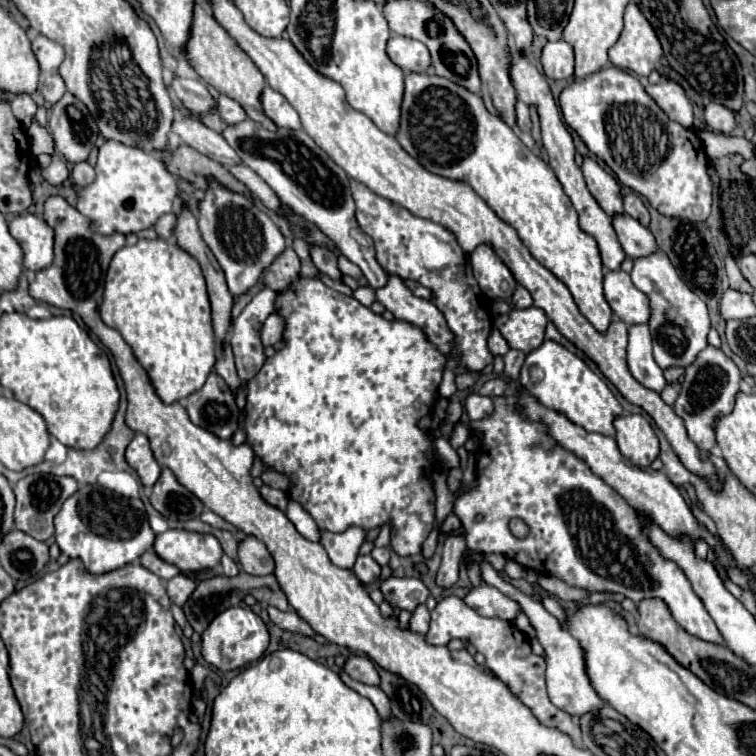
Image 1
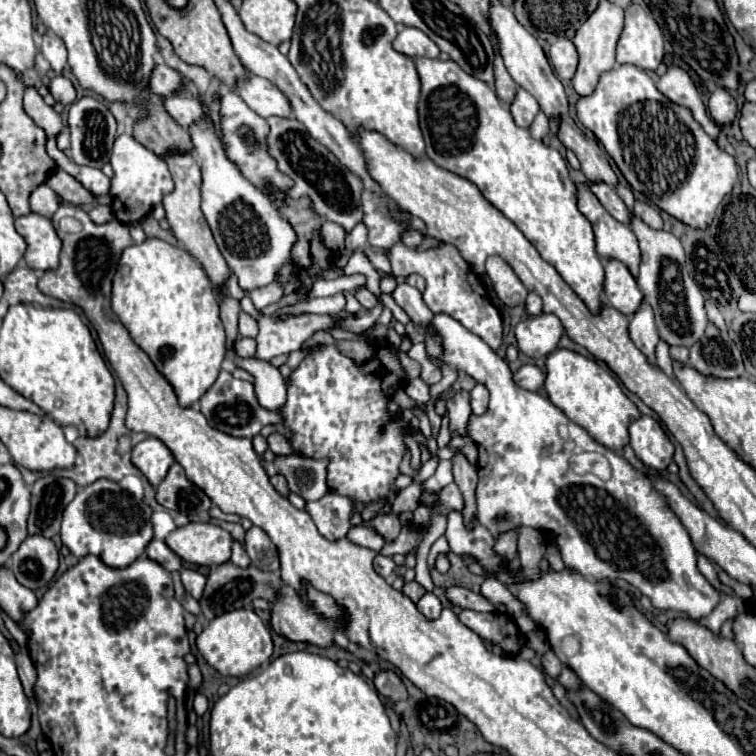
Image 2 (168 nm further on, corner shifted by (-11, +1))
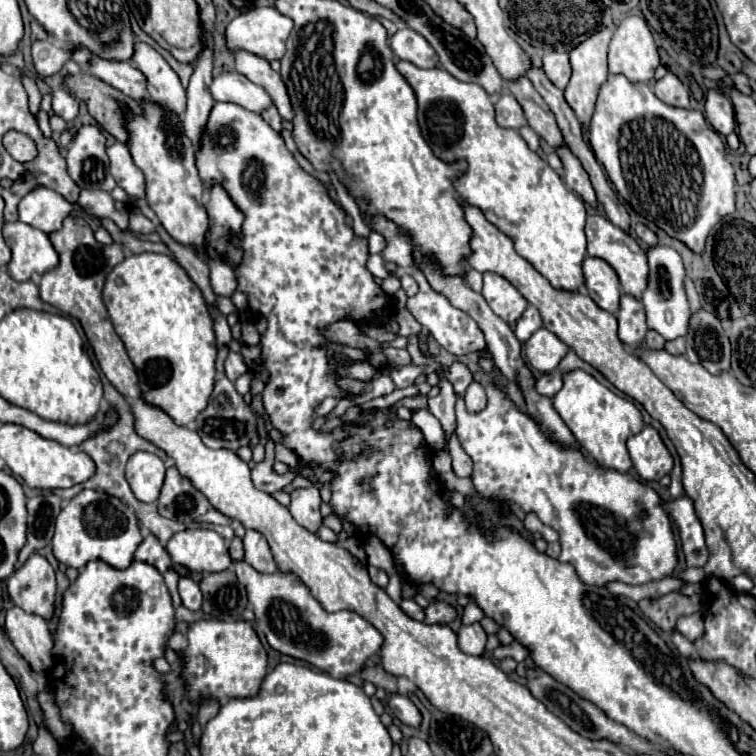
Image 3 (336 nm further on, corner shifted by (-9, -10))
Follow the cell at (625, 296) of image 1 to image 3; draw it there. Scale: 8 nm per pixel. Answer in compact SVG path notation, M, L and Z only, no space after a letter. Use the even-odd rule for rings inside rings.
M587 256L581 264L587 294L595 300L595 304L607 312L617 312L621 286L615 270L601 258Z

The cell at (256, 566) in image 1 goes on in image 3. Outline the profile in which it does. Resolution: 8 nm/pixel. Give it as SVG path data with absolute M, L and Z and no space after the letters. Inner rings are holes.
M247 530L243 536L243 544L245 544L245 562L251 564L255 570L259 572L275 572L277 564L273 560L271 548L267 538L257 532L257 530Z

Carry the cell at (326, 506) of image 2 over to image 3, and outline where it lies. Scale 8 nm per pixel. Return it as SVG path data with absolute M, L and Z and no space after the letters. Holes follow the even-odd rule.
M309 486L309 488L293 490L289 496L291 496L291 504L289 504L291 516L309 532L317 532L317 528L321 526L321 512L319 512L321 496L319 496L319 490Z

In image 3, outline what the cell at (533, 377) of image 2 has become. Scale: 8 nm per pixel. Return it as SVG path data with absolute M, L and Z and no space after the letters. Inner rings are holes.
M555 370L555 372L549 372L549 374L541 374L537 378L537 384L535 384L537 392L547 396L547 398L553 398L559 390L561 390L561 374Z

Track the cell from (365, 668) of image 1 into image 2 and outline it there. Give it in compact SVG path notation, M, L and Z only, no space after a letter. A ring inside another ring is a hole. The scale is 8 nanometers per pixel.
M377 671L373 685L379 691L379 695L389 701L403 701L407 697L407 689L403 681L393 671Z

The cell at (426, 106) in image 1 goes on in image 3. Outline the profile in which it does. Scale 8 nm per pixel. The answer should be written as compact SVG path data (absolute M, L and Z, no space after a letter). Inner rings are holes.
M403 60L397 62L395 66L417 96L419 126L421 126L423 138L429 142L435 156L447 162L463 158L469 164L467 172L455 182L457 194L467 204L479 208L491 224L495 224L503 234L507 234L515 246L515 252L523 256L525 260L529 260L535 266L535 270L541 272L555 288L561 288L561 290L581 288L583 286L581 262L587 256L585 254L587 242L583 232L587 212L585 212L585 204L581 196L569 190L565 182L561 180L561 176L555 170L551 170L551 166L545 160L541 160L533 150L529 150L529 146L525 144L525 140L521 138L517 130L501 128L495 122L493 102L489 100L487 92L479 84L461 82L443 68L423 70Z

